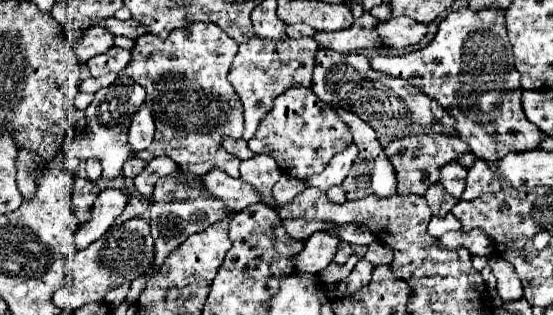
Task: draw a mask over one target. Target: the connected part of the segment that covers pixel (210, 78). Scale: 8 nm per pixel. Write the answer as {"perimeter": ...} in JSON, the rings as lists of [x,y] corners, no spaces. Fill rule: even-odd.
{"perimeter":[[[192,23],[184,29],[182,27],[174,29],[166,39],[152,35],[140,35],[138,39],[134,39],[134,47],[130,49],[132,59],[126,65],[124,73],[146,89],[146,105],[154,111],[154,119],[156,119],[154,141],[146,151],[138,153],[140,159],[150,161],[158,155],[166,155],[174,159],[184,173],[204,175],[210,167],[222,167],[222,171],[226,171],[228,175],[238,177],[240,159],[222,151],[218,143],[222,135],[230,135],[234,139],[242,137],[242,127],[244,127],[242,103],[226,79],[236,51],[238,51],[238,43],[230,39],[220,27],[216,27],[216,23]]]}

